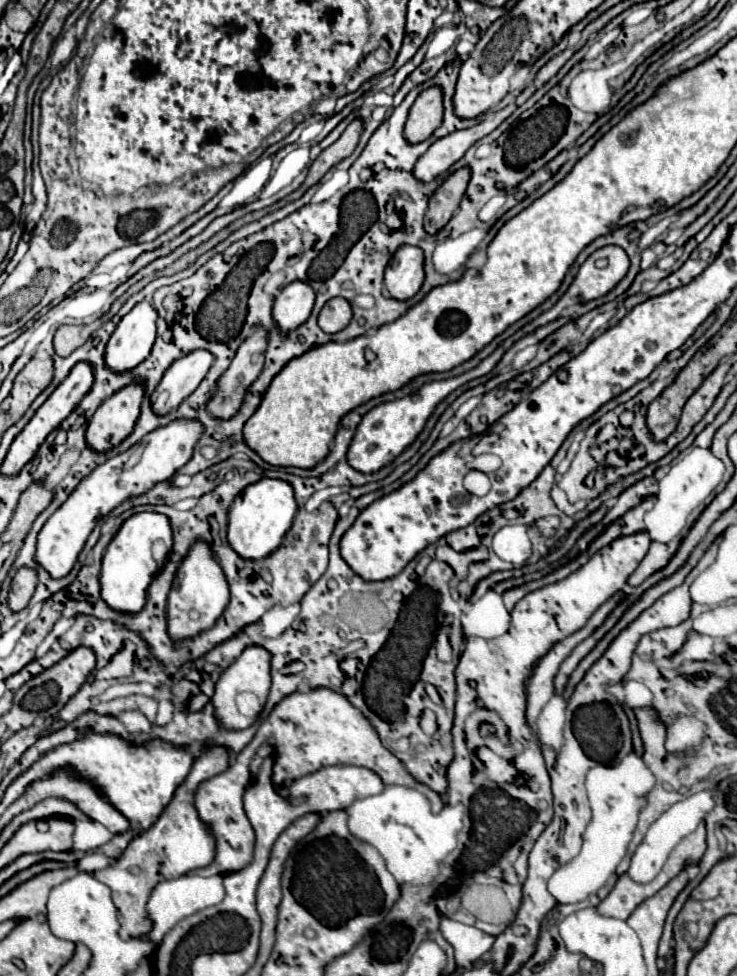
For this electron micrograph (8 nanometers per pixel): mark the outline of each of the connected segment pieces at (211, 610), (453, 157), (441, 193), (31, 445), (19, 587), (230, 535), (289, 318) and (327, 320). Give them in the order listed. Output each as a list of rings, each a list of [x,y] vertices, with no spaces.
[[[197,541],[187,557],[181,561],[173,587],[169,591],[167,599],[167,631],[173,641],[183,641],[183,639],[193,639],[199,633],[211,629],[215,621],[221,617],[229,603],[229,587],[223,577],[223,571],[213,557],[211,545]]]
[[[511,107],[495,111],[495,113],[487,115],[487,119],[477,123],[475,127],[469,127],[469,129],[463,129],[463,131],[455,131],[455,133],[451,133],[447,137],[437,139],[417,159],[417,163],[413,167],[415,179],[421,181],[421,183],[431,183],[435,177],[445,173],[453,163],[457,163],[467,153],[467,149],[473,143],[477,143],[479,139],[483,139],[485,135],[495,131],[509,113],[511,113]]]
[[[459,169],[433,193],[433,197],[429,199],[429,209],[425,213],[425,231],[429,235],[435,235],[439,229],[443,229],[447,221],[453,217],[467,189],[467,181],[469,171]]]
[[[77,363],[77,365],[71,369],[71,373],[65,377],[65,381],[63,381],[63,383],[51,393],[51,397],[37,409],[37,413],[35,413],[33,419],[25,425],[25,429],[15,437],[15,441],[11,443],[11,449],[9,449],[9,453],[7,453],[7,457],[5,457],[3,465],[1,465],[1,475],[15,477],[15,475],[35,457],[35,453],[37,453],[39,445],[45,441],[45,437],[47,437],[55,427],[59,427],[61,421],[79,405],[79,401],[89,393],[91,385],[93,385],[93,369],[91,369],[91,365],[87,365],[87,363]]]
[[[23,567],[23,569],[17,571],[17,575],[11,581],[11,591],[9,591],[9,597],[7,597],[9,609],[13,613],[19,613],[27,607],[29,599],[33,597],[35,585],[37,585],[37,573],[33,569]]]
[[[261,479],[243,493],[239,493],[229,509],[229,529],[227,529],[227,541],[231,549],[241,555],[243,559],[263,559],[271,555],[283,541],[287,529],[293,523],[297,511],[297,503],[293,497],[293,489],[287,481],[279,479]]]
[[[293,281],[281,289],[273,305],[273,319],[279,327],[279,333],[287,335],[303,325],[311,315],[313,303],[315,293],[305,281]]]
[[[335,297],[335,299],[327,301],[327,305],[323,305],[323,309],[319,313],[319,327],[325,333],[337,333],[349,325],[351,317],[353,317],[351,305],[347,301],[343,301],[341,297]]]

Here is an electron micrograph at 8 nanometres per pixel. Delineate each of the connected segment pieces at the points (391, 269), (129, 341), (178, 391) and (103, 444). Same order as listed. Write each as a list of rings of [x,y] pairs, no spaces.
[[[403,245],[385,269],[385,289],[391,299],[407,301],[423,285],[423,251]]]
[[[137,303],[113,331],[105,349],[105,365],[115,373],[127,373],[145,361],[155,343],[155,321],[157,313],[151,303]]]
[[[197,349],[187,357],[175,361],[165,373],[161,383],[151,395],[151,406],[157,415],[167,415],[169,411],[177,409],[203,381],[207,369],[211,367],[213,357],[211,353]]]
[[[131,383],[111,395],[93,413],[87,425],[87,445],[97,453],[107,453],[117,447],[135,427],[143,399],[141,383]]]

